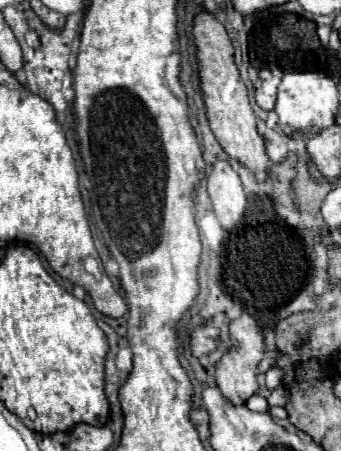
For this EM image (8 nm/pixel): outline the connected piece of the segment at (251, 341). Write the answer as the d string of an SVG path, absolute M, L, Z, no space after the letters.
M242 314L240 318L232 320L230 324L230 334L234 336L234 340L238 342L236 350L230 350L222 356L222 360L216 366L216 384L220 388L220 392L224 394L224 398L236 406L244 404L250 396L254 396L258 392L258 382L256 382L256 368L258 362L264 354L264 344L262 344L262 336L256 330L256 320L250 314Z

